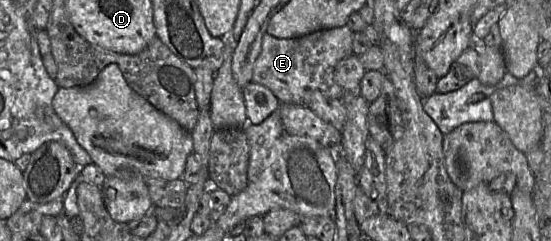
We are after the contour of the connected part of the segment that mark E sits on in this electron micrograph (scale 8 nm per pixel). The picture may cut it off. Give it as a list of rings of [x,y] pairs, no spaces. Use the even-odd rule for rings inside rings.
[[[348,25],[319,30],[302,37],[290,39],[279,39],[265,33],[260,54],[253,68],[252,80],[270,89],[283,104],[304,105],[306,93],[313,90],[319,90],[330,98],[342,99],[345,90],[334,80],[334,72],[341,60],[354,53],[352,36],[353,32]]]

